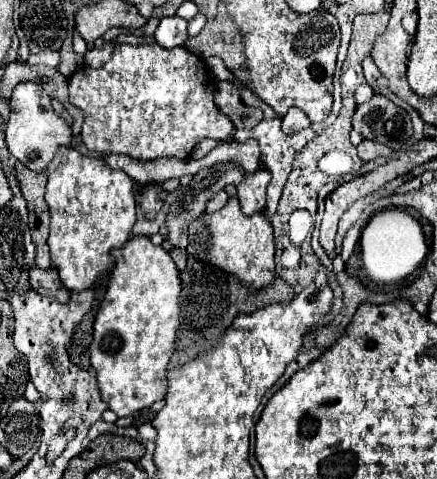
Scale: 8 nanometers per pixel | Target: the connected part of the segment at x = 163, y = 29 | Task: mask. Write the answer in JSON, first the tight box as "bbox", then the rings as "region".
{"bbox":[155,17,187,49],"region":[[[163,17],[157,31],[155,31],[155,41],[165,47],[165,49],[173,49],[179,45],[185,45],[187,41],[187,21],[181,17]]]}

